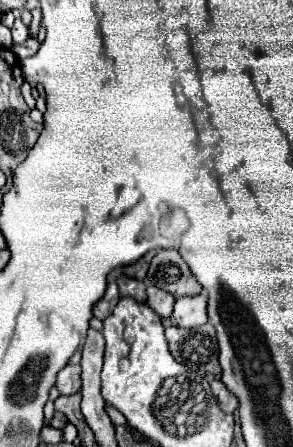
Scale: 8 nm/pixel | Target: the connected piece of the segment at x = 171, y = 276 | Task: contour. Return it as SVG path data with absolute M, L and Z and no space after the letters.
M158 250L150 262L148 278L150 284L170 292L174 298L196 296L202 292L202 286L190 272L188 264L176 250Z

